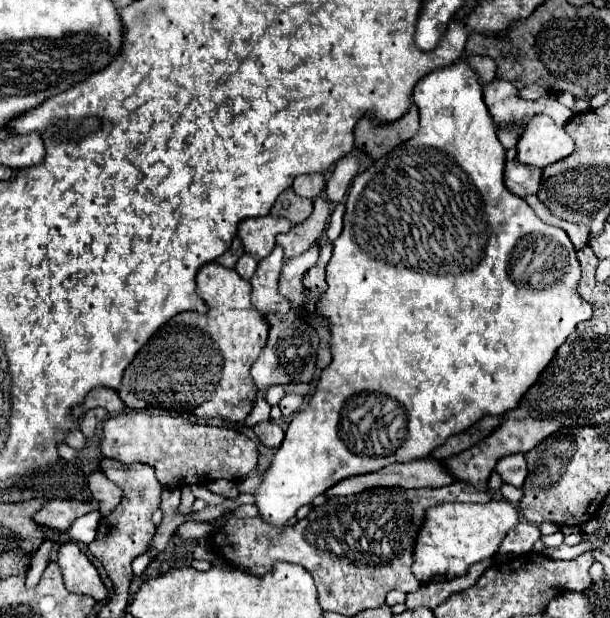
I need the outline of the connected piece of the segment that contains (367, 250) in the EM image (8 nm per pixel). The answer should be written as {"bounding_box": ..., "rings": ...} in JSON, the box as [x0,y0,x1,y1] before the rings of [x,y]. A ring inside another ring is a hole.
{"bounding_box":[255,59,593,527],"rings":[[[461,59],[455,65],[425,75],[413,89],[413,101],[421,117],[421,127],[417,135],[411,137],[407,143],[395,147],[379,161],[375,161],[367,171],[359,173],[347,193],[345,227],[333,243],[333,257],[327,265],[329,289],[323,293],[323,299],[317,305],[317,315],[327,321],[331,331],[331,363],[321,371],[317,389],[309,405],[293,415],[285,431],[285,439],[263,477],[263,483],[255,493],[255,503],[261,511],[261,517],[275,527],[283,527],[285,521],[291,519],[299,507],[313,503],[317,495],[325,493],[341,479],[375,473],[391,463],[423,459],[433,449],[443,445],[453,433],[469,429],[473,423],[487,415],[503,415],[515,409],[525,391],[537,381],[541,371],[553,359],[557,349],[575,331],[575,325],[579,321],[591,319],[593,315],[593,307],[577,293],[581,267],[577,261],[575,247],[571,239],[567,239],[567,233],[559,227],[545,225],[521,197],[511,195],[507,187],[503,187],[505,149],[495,135],[495,123],[483,101],[481,85],[467,61]],[[437,225],[443,231],[443,243],[437,243]]]}

